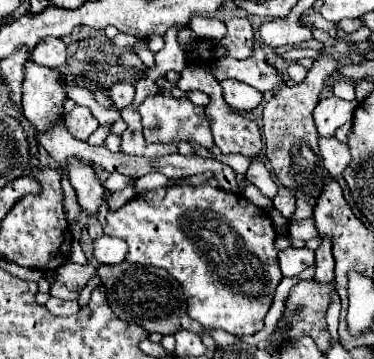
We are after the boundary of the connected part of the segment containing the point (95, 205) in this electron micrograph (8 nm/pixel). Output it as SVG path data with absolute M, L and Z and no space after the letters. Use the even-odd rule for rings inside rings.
M68 158L66 162L66 172L68 172L68 180L76 190L78 196L78 204L82 206L82 210L90 216L96 214L100 210L102 204L102 196L104 196L104 188L92 168L90 162L80 160L80 158Z

